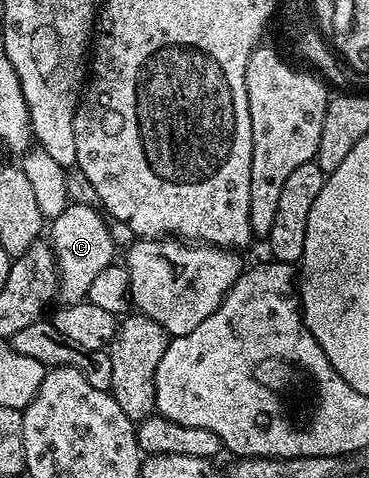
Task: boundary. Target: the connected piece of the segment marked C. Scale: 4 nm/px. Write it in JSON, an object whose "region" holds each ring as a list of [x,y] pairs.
{"region":[[[74,202],[66,206],[64,212],[60,212],[60,216],[56,216],[49,223],[48,245],[54,251],[54,258],[58,262],[58,298],[63,303],[83,301],[88,288],[92,288],[94,277],[115,261],[116,247],[111,223],[97,205]]]}

